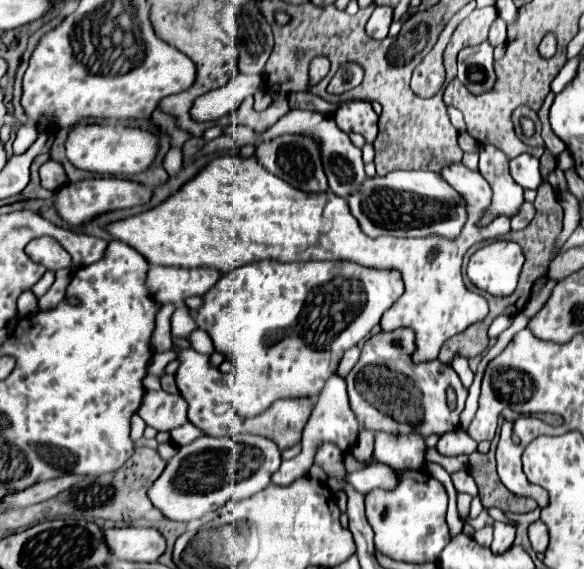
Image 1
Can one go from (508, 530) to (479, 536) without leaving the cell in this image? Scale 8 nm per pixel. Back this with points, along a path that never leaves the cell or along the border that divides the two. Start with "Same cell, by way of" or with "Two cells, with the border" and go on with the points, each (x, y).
Two cells, with the border (489, 547), (491, 545), (491, 542), (493, 541), (493, 525)

